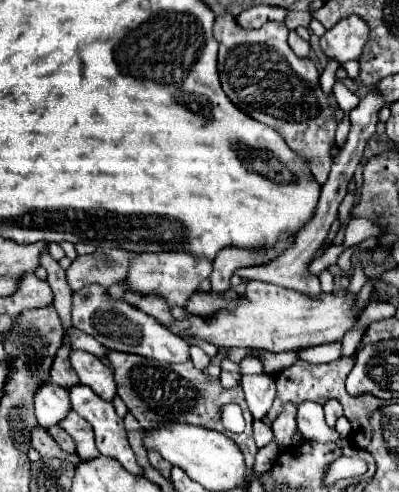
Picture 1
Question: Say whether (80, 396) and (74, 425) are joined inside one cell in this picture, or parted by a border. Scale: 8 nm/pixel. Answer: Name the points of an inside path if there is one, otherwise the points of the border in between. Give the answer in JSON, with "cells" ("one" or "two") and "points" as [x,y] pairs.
{"cells":"two","points":[[72,410],[76,411],[82,419],[88,421],[92,426],[95,444],[101,456]]}

